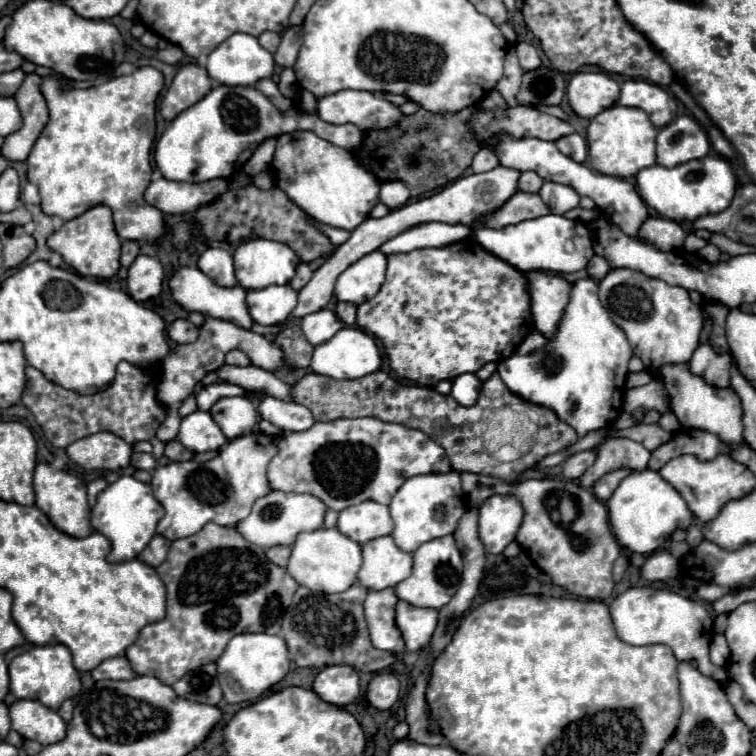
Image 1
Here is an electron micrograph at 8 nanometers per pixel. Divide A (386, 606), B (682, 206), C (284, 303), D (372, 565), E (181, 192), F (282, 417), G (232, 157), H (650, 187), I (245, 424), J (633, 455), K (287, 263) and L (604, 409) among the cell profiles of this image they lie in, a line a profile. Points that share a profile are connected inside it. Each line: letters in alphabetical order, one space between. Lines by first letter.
A
B H
C
D
E
F
G
I
J
K
L

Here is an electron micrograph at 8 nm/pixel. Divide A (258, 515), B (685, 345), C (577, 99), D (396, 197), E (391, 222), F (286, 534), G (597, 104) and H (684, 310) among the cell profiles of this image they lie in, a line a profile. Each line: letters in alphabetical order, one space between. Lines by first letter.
A F
B H
C G
D
E

